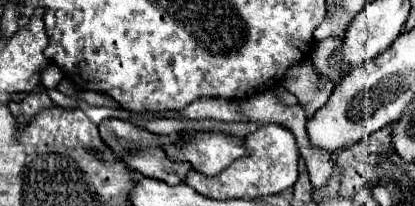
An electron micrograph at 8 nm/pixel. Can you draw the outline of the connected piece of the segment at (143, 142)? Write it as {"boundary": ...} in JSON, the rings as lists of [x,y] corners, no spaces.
{"boundary":[[[104,119],[100,123],[100,137],[102,141],[122,159],[128,167],[140,171],[144,177],[152,177],[158,181],[164,181],[168,185],[180,185],[184,183],[184,177],[188,175],[188,169],[192,169],[188,163],[174,163],[166,157],[164,147],[170,145],[170,139],[166,135],[154,135],[146,129],[140,129],[128,121],[120,119]]]}

